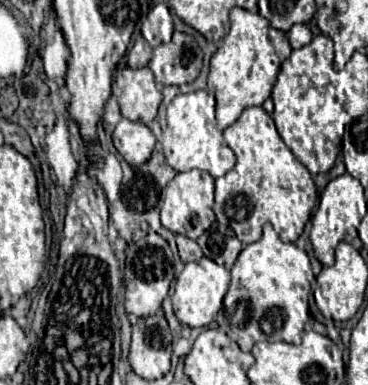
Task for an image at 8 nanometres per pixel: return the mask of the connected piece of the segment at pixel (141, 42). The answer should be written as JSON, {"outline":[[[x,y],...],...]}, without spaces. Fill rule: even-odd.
{"outline":[[[140,36],[134,42],[132,50],[128,52],[128,66],[130,68],[142,68],[142,66],[146,66],[150,62],[150,58],[152,58],[152,46]]]}

